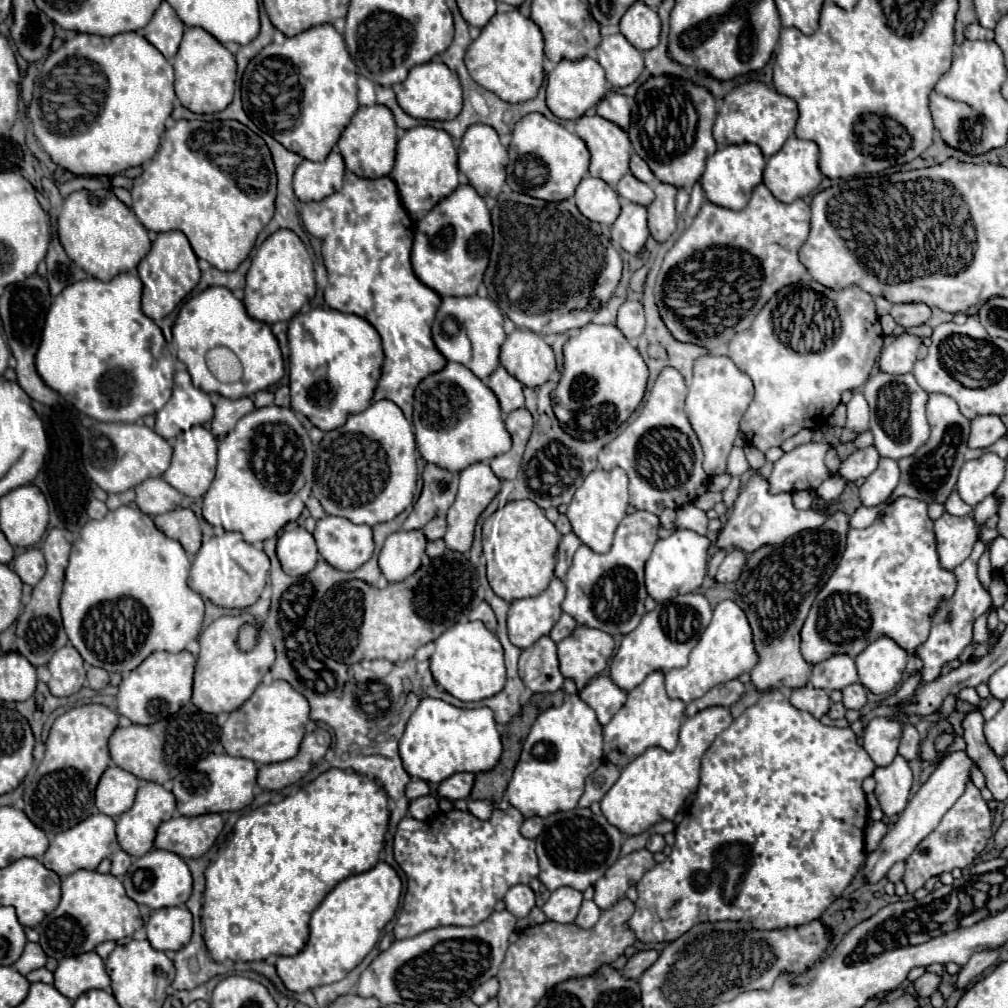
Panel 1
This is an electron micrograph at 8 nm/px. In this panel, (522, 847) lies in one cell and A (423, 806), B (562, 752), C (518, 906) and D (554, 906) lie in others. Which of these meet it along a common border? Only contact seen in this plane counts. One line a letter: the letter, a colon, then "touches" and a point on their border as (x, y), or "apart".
A: touches (423, 820)
B: touches (518, 810)
C: touches (512, 886)
D: apart

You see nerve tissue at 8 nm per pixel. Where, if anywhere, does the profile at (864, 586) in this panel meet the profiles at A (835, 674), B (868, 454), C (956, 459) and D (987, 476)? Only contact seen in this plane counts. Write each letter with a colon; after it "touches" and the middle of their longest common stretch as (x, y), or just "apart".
A: touches (833, 655)
B: apart
C: touches (912, 498)
D: apart

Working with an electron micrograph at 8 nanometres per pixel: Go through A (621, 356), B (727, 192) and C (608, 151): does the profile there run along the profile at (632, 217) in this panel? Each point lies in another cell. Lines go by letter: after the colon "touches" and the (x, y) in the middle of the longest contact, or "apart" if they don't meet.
A: apart
B: apart
C: apart

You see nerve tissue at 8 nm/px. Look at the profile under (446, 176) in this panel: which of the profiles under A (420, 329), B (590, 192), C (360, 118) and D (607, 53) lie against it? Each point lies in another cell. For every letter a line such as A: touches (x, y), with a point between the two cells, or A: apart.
A: touches (401, 201)
B: apart
C: touches (394, 156)
D: apart

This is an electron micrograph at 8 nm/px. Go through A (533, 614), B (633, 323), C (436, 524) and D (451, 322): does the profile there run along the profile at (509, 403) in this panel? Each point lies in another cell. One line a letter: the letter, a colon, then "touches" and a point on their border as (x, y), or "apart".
A: apart
B: apart
C: apart
D: touches (491, 373)

